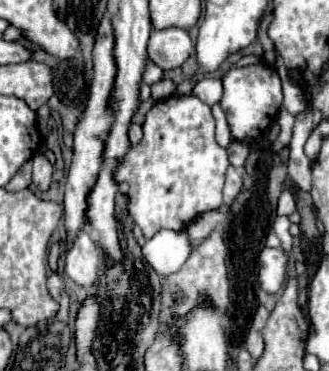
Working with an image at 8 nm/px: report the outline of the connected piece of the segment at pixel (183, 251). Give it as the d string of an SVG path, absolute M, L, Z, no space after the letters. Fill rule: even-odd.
M161 230L153 238L149 238L143 246L145 260L153 266L153 270L161 278L179 272L189 254L191 254L191 244L185 232Z

